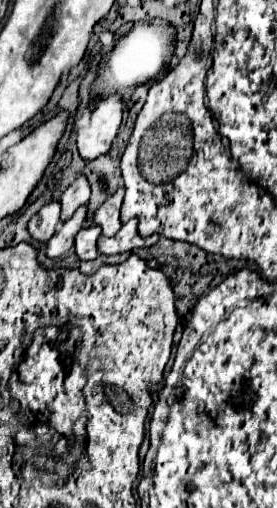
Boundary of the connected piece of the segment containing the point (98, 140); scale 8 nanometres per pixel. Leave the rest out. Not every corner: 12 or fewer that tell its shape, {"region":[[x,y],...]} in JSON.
{"region":[[112,92],[78,130],[80,156],[94,160],[118,136],[124,100]]}

